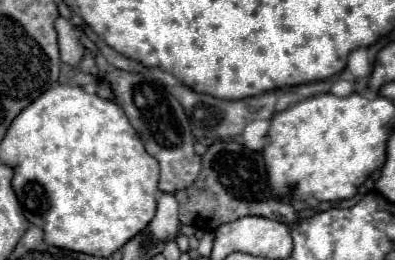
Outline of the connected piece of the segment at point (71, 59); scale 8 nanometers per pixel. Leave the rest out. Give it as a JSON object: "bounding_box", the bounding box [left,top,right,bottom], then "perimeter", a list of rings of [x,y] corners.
{"bounding_box":[55,17,85,67],"perimeter":[[[59,17],[59,19],[55,21],[55,29],[57,29],[57,33],[59,33],[61,61],[67,63],[67,65],[71,65],[71,67],[77,67],[77,65],[83,61],[83,57],[85,57],[85,47],[83,47],[83,43],[79,41],[79,33],[77,33],[75,27],[73,27],[67,19],[63,19],[63,17]]]}

